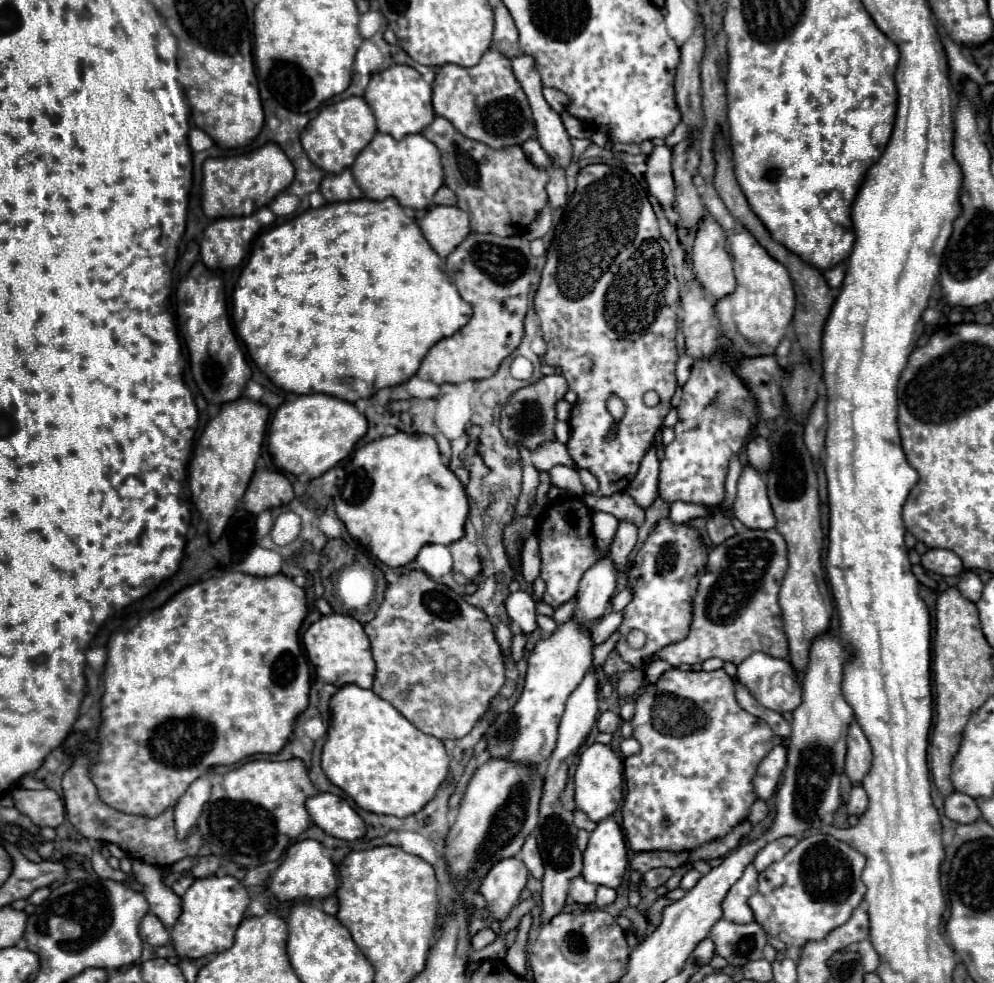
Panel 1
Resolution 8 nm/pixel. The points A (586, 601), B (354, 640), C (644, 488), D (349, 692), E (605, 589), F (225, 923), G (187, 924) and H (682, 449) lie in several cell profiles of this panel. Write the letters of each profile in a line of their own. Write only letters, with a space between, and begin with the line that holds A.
A E
B
C
D
F G
H

